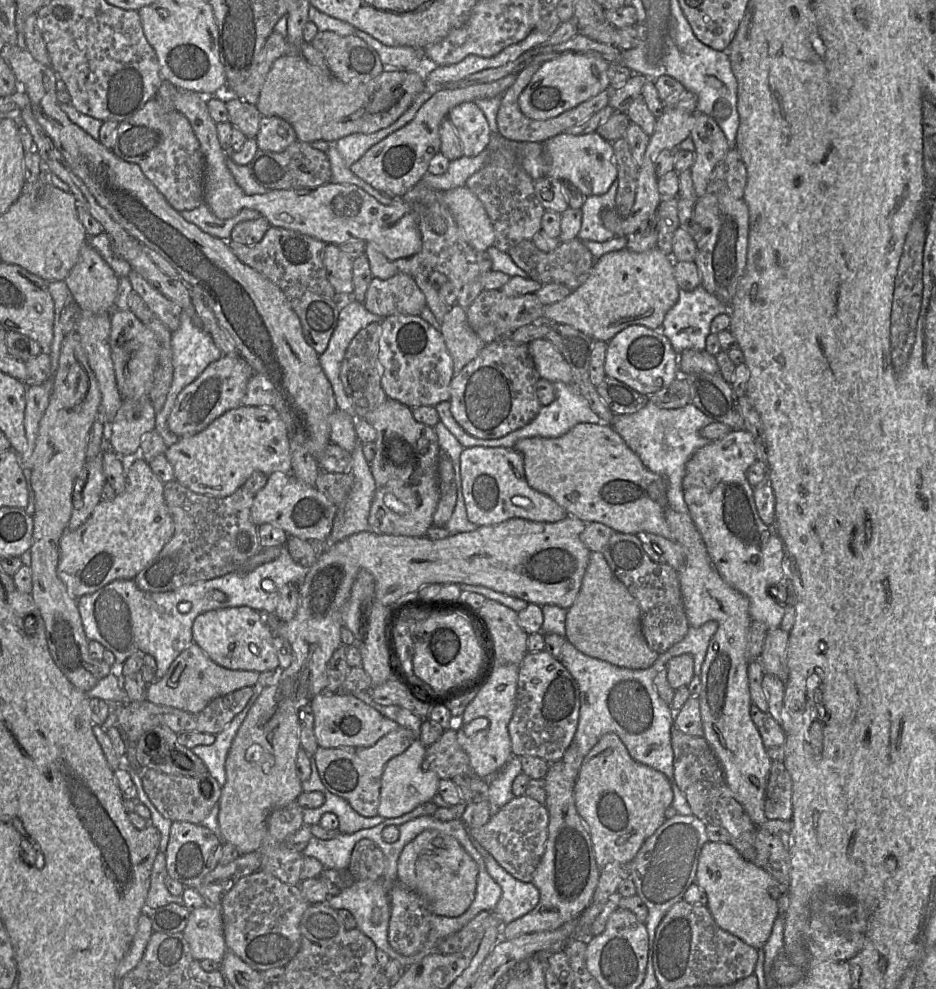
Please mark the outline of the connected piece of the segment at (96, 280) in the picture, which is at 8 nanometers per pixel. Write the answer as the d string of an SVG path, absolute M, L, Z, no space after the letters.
M88 242L65 281L81 310L111 314L115 309L119 278Z

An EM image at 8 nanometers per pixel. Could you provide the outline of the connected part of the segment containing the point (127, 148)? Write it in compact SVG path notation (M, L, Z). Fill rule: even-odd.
M152 98L134 115L119 123L112 151L124 161L137 164L176 211L193 210L203 203L204 156L189 121L177 110L165 109Z

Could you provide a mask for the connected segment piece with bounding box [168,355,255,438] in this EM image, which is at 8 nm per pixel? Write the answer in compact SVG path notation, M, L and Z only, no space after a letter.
M222 355L179 393L168 418L169 429L179 438L191 436L204 430L223 413L239 407L242 405L247 383L254 373L240 355Z

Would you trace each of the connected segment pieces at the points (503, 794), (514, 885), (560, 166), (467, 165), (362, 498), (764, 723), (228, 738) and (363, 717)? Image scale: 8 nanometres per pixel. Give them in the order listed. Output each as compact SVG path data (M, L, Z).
M512 756L499 772L486 779L489 785L490 817L515 797L512 793L512 783L521 773L520 758Z
M477 841L475 848L482 855L489 875L501 887L502 894L493 912L503 925L524 916L539 902L539 890L532 882L522 882L505 871Z
M596 131L582 135L562 132L547 139L542 142L548 165L547 176L572 183L585 196L605 194L617 179L617 165L612 143Z
M488 146L477 156L461 156L450 161L447 171L442 175L426 173L421 183L438 190L446 191L456 187L463 187L467 179L491 161L491 152Z
M358 441L351 453L352 488L342 504L338 506L329 546L353 534L369 531L368 517L375 493L375 481L370 462L365 459L362 444Z
M752 704L750 716L755 723L771 760L783 761L785 758L785 731L769 712L761 711Z
M257 681L256 685L253 686L253 695L244 709L234 717L223 731L216 734L213 744L197 745L191 749L192 752L203 761L209 774L216 779L221 787L226 781L225 762L232 741L263 688L264 687Z
M347 692L319 693L311 701L314 735L322 748L373 746L380 738L398 729L399 725Z

